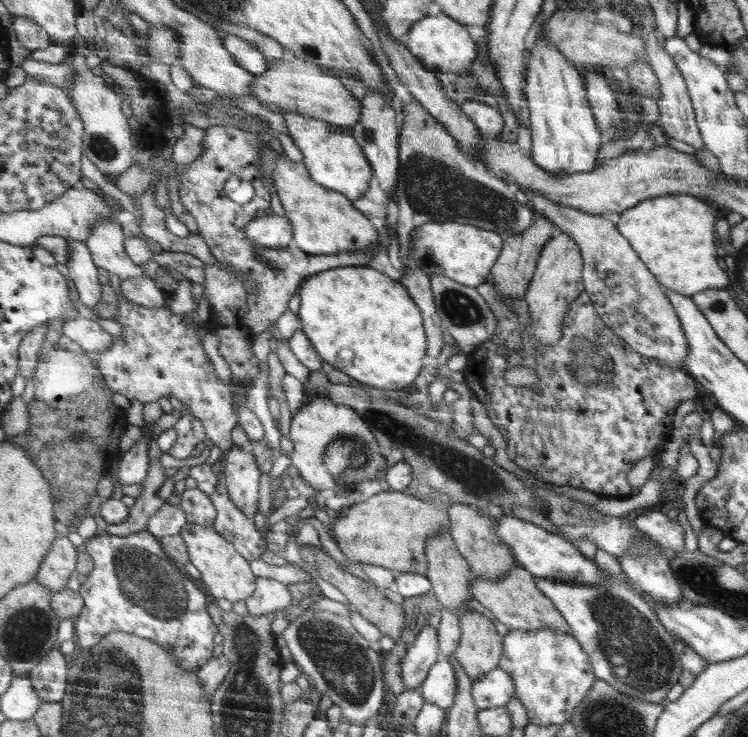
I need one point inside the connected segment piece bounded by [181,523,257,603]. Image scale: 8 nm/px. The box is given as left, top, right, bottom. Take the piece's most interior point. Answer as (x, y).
(224, 573)

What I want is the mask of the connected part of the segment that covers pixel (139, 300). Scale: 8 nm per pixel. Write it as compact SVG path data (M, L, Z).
M151 277L129 278L121 284L121 292L133 303L152 307L165 307L168 295L156 286L156 280Z

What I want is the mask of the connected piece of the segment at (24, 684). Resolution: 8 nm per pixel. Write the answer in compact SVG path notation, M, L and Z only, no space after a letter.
M16 675L8 692L3 694L3 714L8 720L35 719L44 701L36 690L31 676Z

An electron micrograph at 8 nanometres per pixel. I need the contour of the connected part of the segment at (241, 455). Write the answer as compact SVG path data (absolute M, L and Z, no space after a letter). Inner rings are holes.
M234 445L226 456L223 472L226 476L223 483L228 488L229 498L244 512L246 518L254 520L260 490L260 470L250 447L243 449Z

